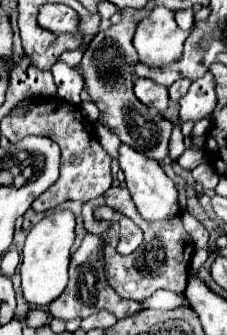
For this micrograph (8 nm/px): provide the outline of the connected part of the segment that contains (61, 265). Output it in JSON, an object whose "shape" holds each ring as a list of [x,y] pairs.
{"shape":[[[53,211],[29,231],[21,263],[21,279],[23,279],[21,289],[27,303],[45,307],[63,293],[67,285],[67,267],[73,239],[75,239],[75,217],[71,215],[71,211]]]}

